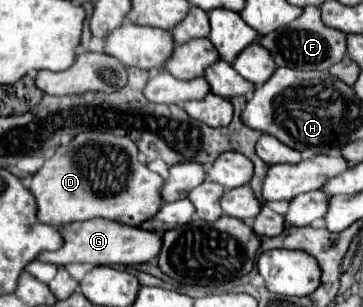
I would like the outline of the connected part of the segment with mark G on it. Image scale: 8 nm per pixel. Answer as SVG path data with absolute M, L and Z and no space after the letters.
M93 218L85 222L73 222L61 228L61 234L65 238L63 248L55 252L43 252L39 256L41 262L51 262L57 266L67 266L73 262L85 262L93 266L131 266L131 264L143 264L159 256L163 240L157 232L149 232L143 228L135 228L129 224L121 224L115 220L105 218Z

